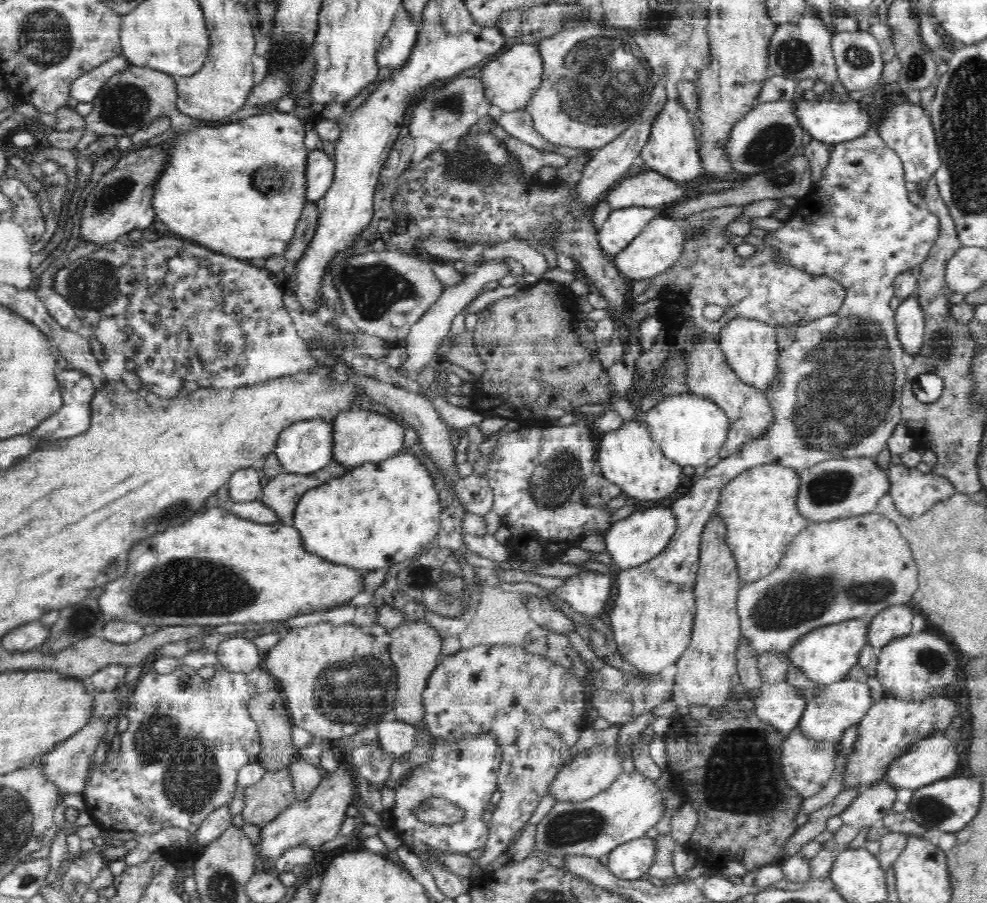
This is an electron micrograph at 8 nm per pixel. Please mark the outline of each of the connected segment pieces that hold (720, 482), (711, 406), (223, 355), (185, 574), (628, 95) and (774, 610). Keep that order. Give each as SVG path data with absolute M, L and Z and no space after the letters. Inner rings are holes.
M872 128L872 132L868 132L868 136L860 136L853 140L842 143L834 143L834 150L831 152L828 165L822 170L820 178L816 180L816 184L812 186L811 191L804 197L797 199L798 203L790 217L782 220L782 226L774 231L768 231L763 238L760 238L764 246L773 252L773 263L778 267L796 268L800 271L806 271L812 276L828 275L839 280L847 288L847 297L844 304L832 314L814 318L814 320L793 321L792 324L776 324L776 372L772 376L772 380L768 382L768 386L764 388L763 393L772 411L772 420L761 430L760 436L753 437L752 440L744 441L740 444L740 448L736 452L729 453L724 456L715 466L708 467L702 476L698 476L696 481L689 483L682 492L676 494L672 508L675 509L676 516L679 517L679 528L675 535L670 539L668 546L662 549L660 554L656 554L632 568L622 568L617 573L617 587L619 595L616 598L616 604L613 612L609 615L611 629L614 632L614 639L620 648L620 655L629 660L632 665L636 666L639 671L649 674L660 675L661 671L670 664L677 663L680 655L688 649L691 640L693 624L696 616L696 595L695 586L697 574L699 571L699 562L701 559L701 536L706 522L713 514L719 503L721 492L727 487L732 479L735 479L748 468L756 466L756 464L778 463L792 466L798 469L808 468L812 464L818 464L820 460L828 460L829 457L840 456L875 456L883 447L887 446L887 440L894 432L898 424L902 423L901 417L901 396L903 395L903 386L907 379L907 354L903 347L902 341L899 339L899 328L895 323L895 311L890 307L890 300L895 296L894 278L911 270L913 267L921 266L930 254L931 248L936 244L937 238L941 231L939 217L928 209L918 208L916 204L910 202L908 190L906 189L907 180L905 179L904 164L898 154L892 148L886 145L886 142L880 137L880 134Z
M692 392L669 395L644 414L652 438L662 452L679 465L696 467L718 454L728 434L729 418L712 398Z
M172 234L160 235L156 240L144 240L142 238L139 240L129 240L124 236L114 239L112 242L104 243L98 250L90 252L87 256L70 261L70 264L66 264L65 268L57 272L52 288L58 294L64 296L72 305L76 316L81 320L81 324L92 330L96 340L102 343L103 350L107 356L116 354L120 360L124 360L124 370L134 372L144 385L160 392L164 398L170 399L177 396L190 395L202 389L242 388L242 386L252 386L252 384L258 384L258 382L264 382L264 380L270 380L270 378L288 377L298 373L306 374L312 379L321 378L324 375L324 378L330 378L334 383L354 389L354 392L357 392L359 395L366 394L366 396L373 399L378 408L394 413L410 426L410 430L418 431L422 444L427 450L425 455L428 458L433 456L437 460L437 464L443 466L449 472L447 478L454 479L453 477L456 474L454 462L455 436L451 434L450 428L440 418L439 412L435 410L434 404L429 398L422 394L413 393L409 389L394 383L382 382L382 380L378 380L374 376L360 374L360 372L356 372L354 368L350 367L348 358L345 358L342 362L319 360L319 357L316 357L311 352L306 341L300 338L299 332L290 319L290 312L284 308L285 292L282 292L282 288L270 278L270 272L265 270L265 268L250 266L250 263L246 264L244 260L236 259L224 253L214 252L208 247L204 248L204 245L198 246L198 244L190 244L188 240L182 240L182 238L172 238Z
M226 508L206 509L188 524L142 541L140 548L132 552L127 575L104 586L105 591L99 596L100 609L106 622L135 621L144 627L149 624L202 628L250 622L280 624L289 618L344 606L364 592L366 569L328 562L304 548L302 533L294 524L284 524L280 520L262 524L237 517Z
M578 21L564 25L561 31L538 42L544 61L543 81L526 107L532 115L534 128L546 140L552 144L594 152L618 138L638 119L652 92L654 83L650 78L654 72L642 56L642 49L635 38L636 35L624 27Z
M872 511L863 515L844 517L842 519L828 520L826 522L812 522L810 526L801 530L790 544L785 548L784 556L780 559L776 568L772 572L768 572L766 576L757 577L756 580L745 581L741 584L737 594L737 616L739 617L741 629L741 641L746 648L753 653L752 658L758 659L760 655L767 655L768 652L778 652L787 655L792 648L798 646L800 640L817 630L818 628L827 626L828 624L836 624L844 620L866 618L871 619L880 615L886 608L897 605L910 605L914 598L914 592L918 590L919 582L919 566L917 565L915 556L913 555L910 543L904 538L903 532L894 520L888 518L884 514Z

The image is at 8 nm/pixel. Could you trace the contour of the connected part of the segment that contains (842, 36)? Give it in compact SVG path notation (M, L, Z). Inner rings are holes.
M838 32L831 40L837 76L848 91L874 87L880 80L885 60L881 44L870 32Z

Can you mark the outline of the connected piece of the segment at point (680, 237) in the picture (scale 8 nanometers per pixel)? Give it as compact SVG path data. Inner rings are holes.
M658 216L646 224L638 236L632 238L624 248L620 249L620 252L616 252L612 259L621 275L631 282L636 279L651 278L661 275L681 259L685 242L686 237L679 219L672 216Z

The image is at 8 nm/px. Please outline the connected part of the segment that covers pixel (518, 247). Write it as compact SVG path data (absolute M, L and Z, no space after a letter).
M512 242L502 243L496 247L486 247L482 251L484 259L504 259L505 257L512 257L524 266L526 274L533 274L546 276L546 272L552 269L548 264L548 259L542 253L532 247L524 246L524 243Z

